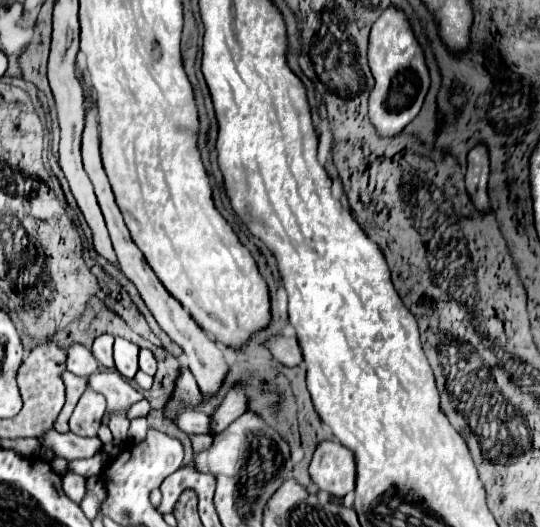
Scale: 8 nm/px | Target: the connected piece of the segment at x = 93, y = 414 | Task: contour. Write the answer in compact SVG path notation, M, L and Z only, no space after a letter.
M86 390L70 418L70 430L78 436L96 436L106 410L106 398L94 390Z

